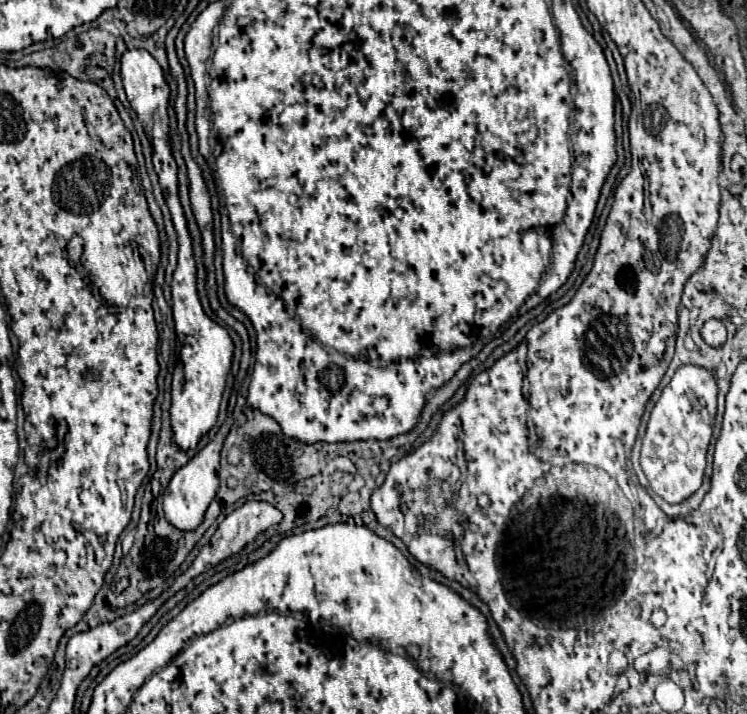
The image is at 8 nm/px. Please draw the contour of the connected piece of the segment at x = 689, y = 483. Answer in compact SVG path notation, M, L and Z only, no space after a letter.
M681 366L663 388L663 394L647 424L641 448L641 468L653 488L669 504L679 504L699 490L705 472L707 448L713 436L717 412L717 384L711 370L701 366Z

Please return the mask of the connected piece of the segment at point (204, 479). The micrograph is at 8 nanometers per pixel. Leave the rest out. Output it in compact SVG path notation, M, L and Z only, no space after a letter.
M227 416L227 420L223 422L223 426L219 428L217 436L203 448L199 450L183 468L179 468L175 472L175 476L171 478L165 494L163 494L163 510L165 510L165 518L179 530L189 532L195 530L201 520L203 514L207 510L207 506L211 504L211 500L215 498L217 490L219 490L219 478L217 478L217 468L220 466L221 448L223 448L223 440L229 434L231 428L231 416Z

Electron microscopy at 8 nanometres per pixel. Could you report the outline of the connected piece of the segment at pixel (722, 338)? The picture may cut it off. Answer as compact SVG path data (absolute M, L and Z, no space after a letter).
M712 318L704 323L701 328L701 336L708 345L719 348L725 344L727 331L720 320Z

